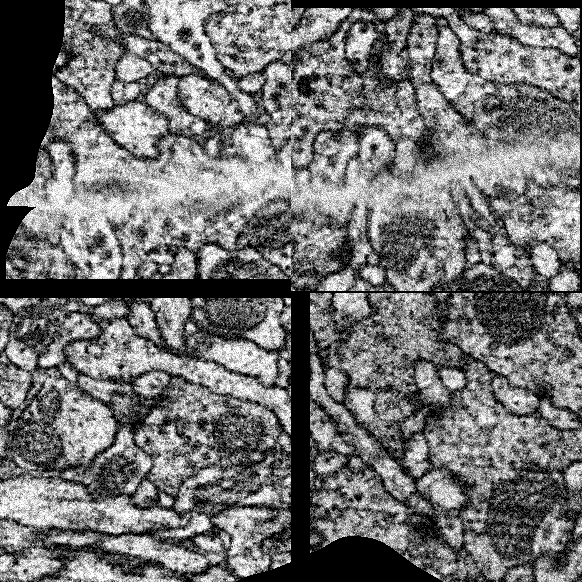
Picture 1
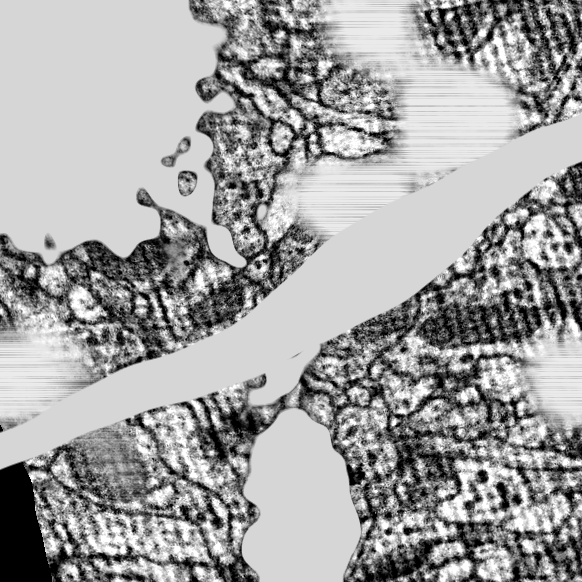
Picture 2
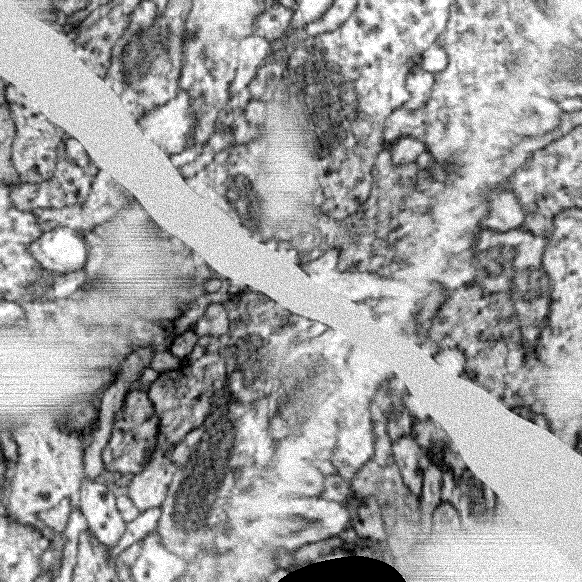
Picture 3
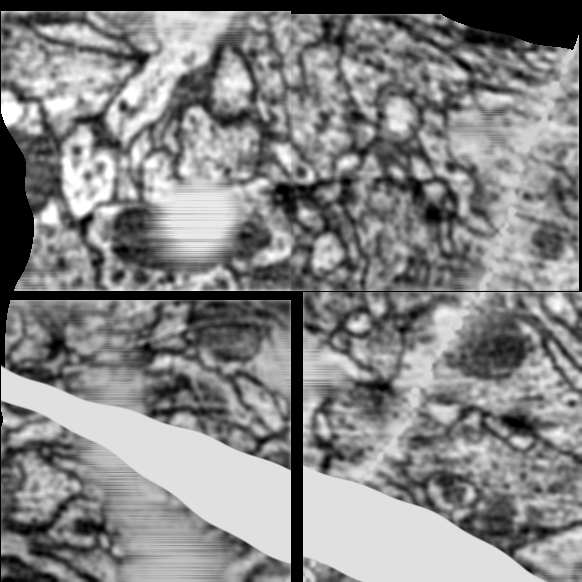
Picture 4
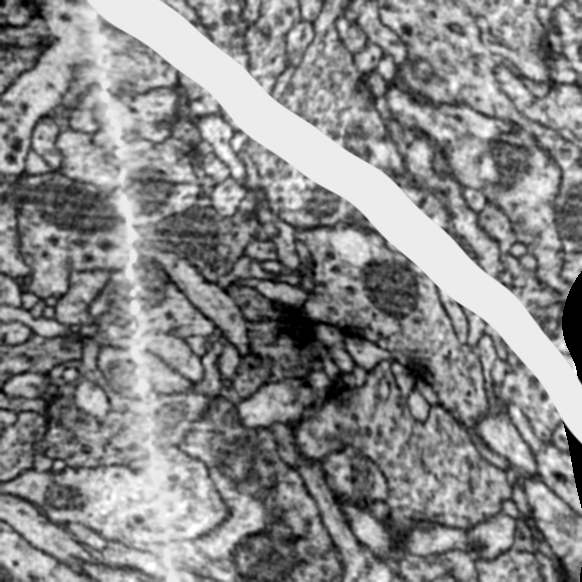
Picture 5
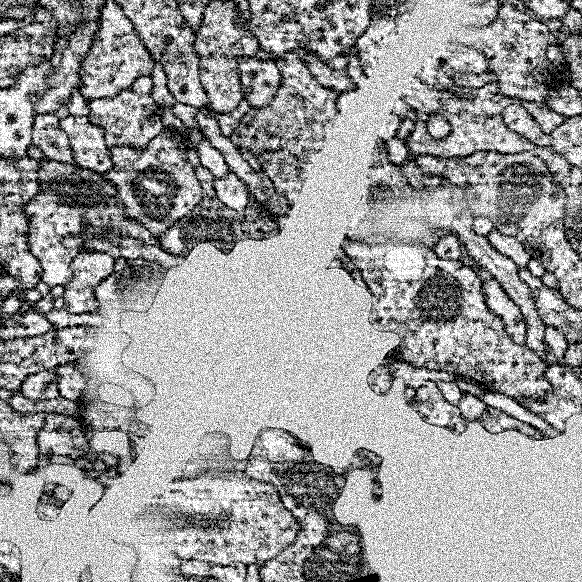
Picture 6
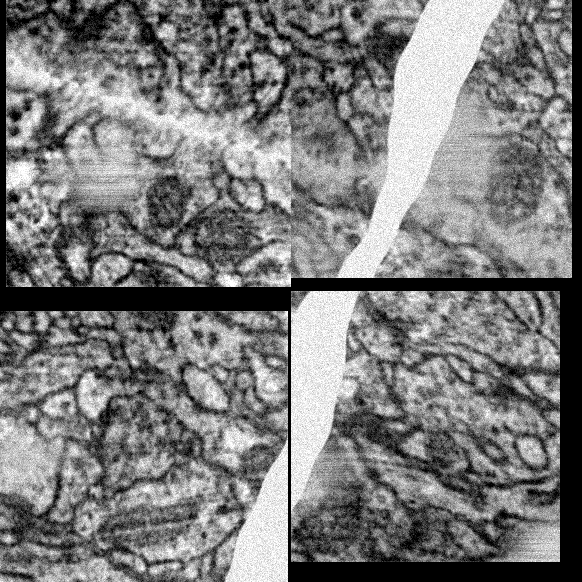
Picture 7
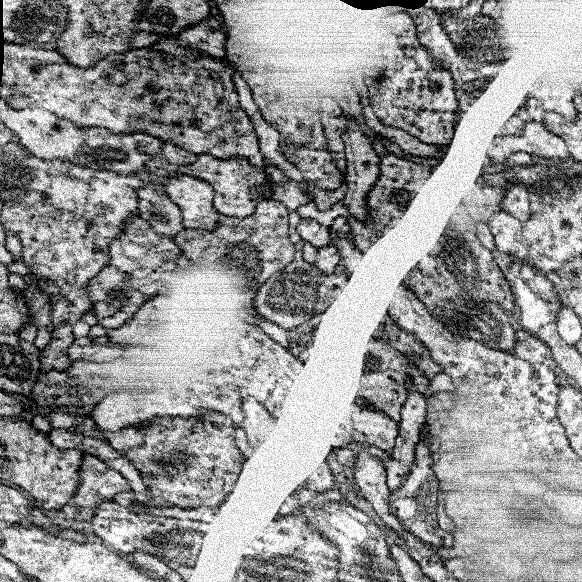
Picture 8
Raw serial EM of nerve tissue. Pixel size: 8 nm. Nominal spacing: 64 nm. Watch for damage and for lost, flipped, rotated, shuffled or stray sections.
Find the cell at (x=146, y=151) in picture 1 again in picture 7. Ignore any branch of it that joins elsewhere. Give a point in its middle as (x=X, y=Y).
(x=117, y=142)

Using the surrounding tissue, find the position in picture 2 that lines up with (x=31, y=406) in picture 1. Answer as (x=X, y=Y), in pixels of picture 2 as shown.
(x=560, y=65)

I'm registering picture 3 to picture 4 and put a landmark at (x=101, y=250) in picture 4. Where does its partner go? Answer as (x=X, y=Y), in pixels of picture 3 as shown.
(x=198, y=540)

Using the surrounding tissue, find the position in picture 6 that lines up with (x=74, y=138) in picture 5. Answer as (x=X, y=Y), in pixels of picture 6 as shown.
(x=73, y=123)

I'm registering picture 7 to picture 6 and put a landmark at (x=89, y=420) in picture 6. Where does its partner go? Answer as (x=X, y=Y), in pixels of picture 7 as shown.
(x=103, y=440)

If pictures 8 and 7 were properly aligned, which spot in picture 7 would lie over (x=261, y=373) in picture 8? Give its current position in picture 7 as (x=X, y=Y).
(x=202, y=343)

